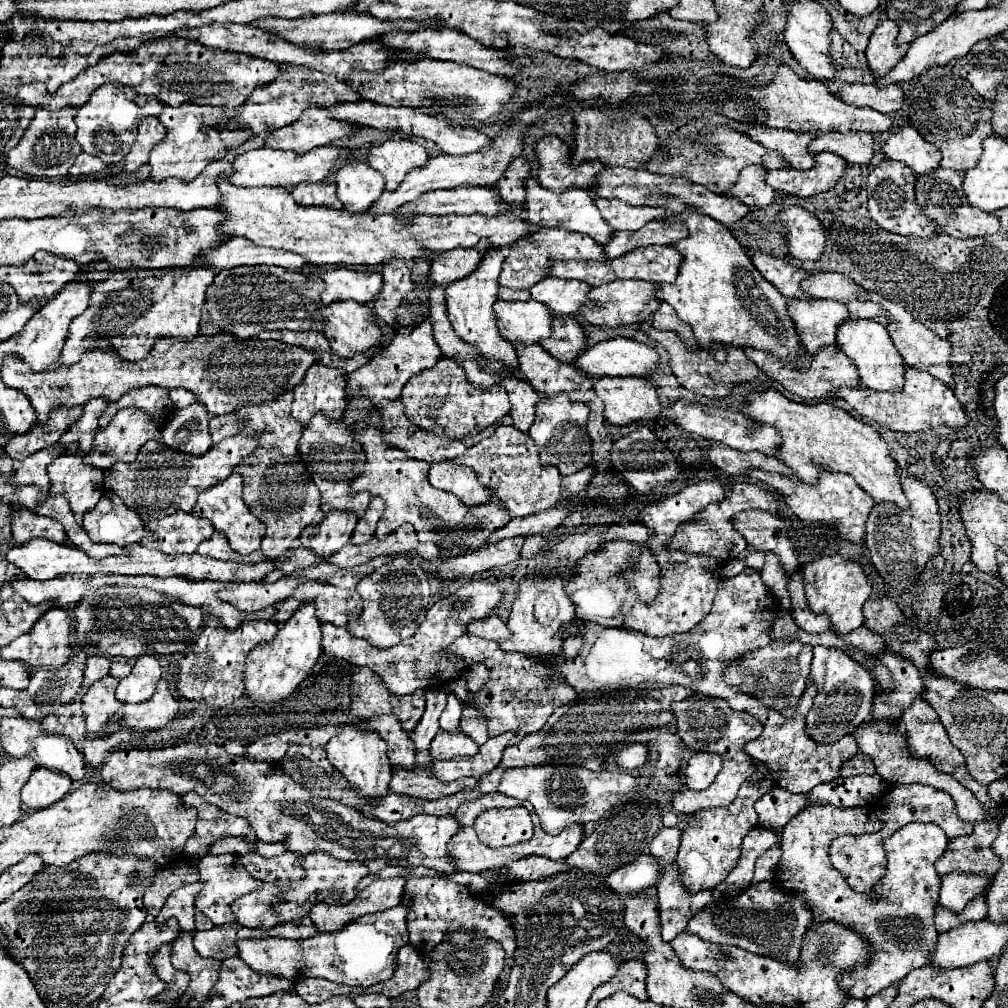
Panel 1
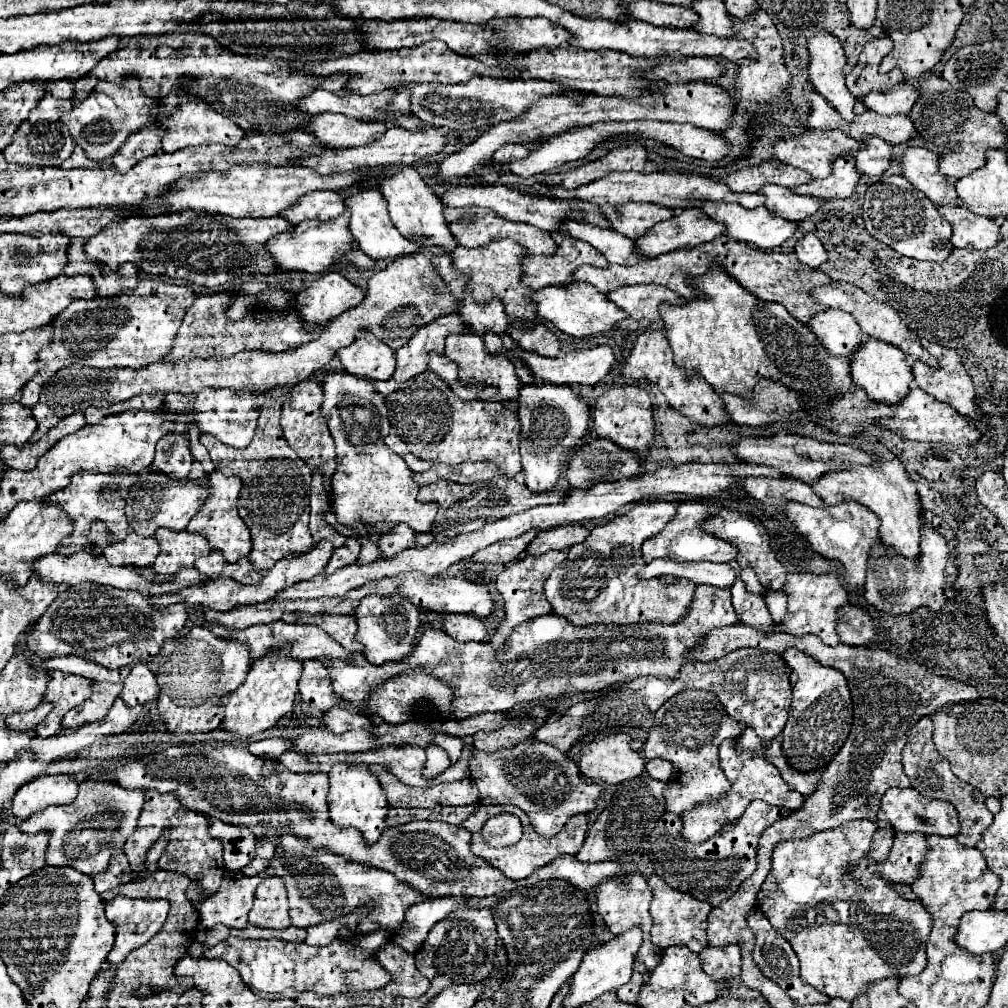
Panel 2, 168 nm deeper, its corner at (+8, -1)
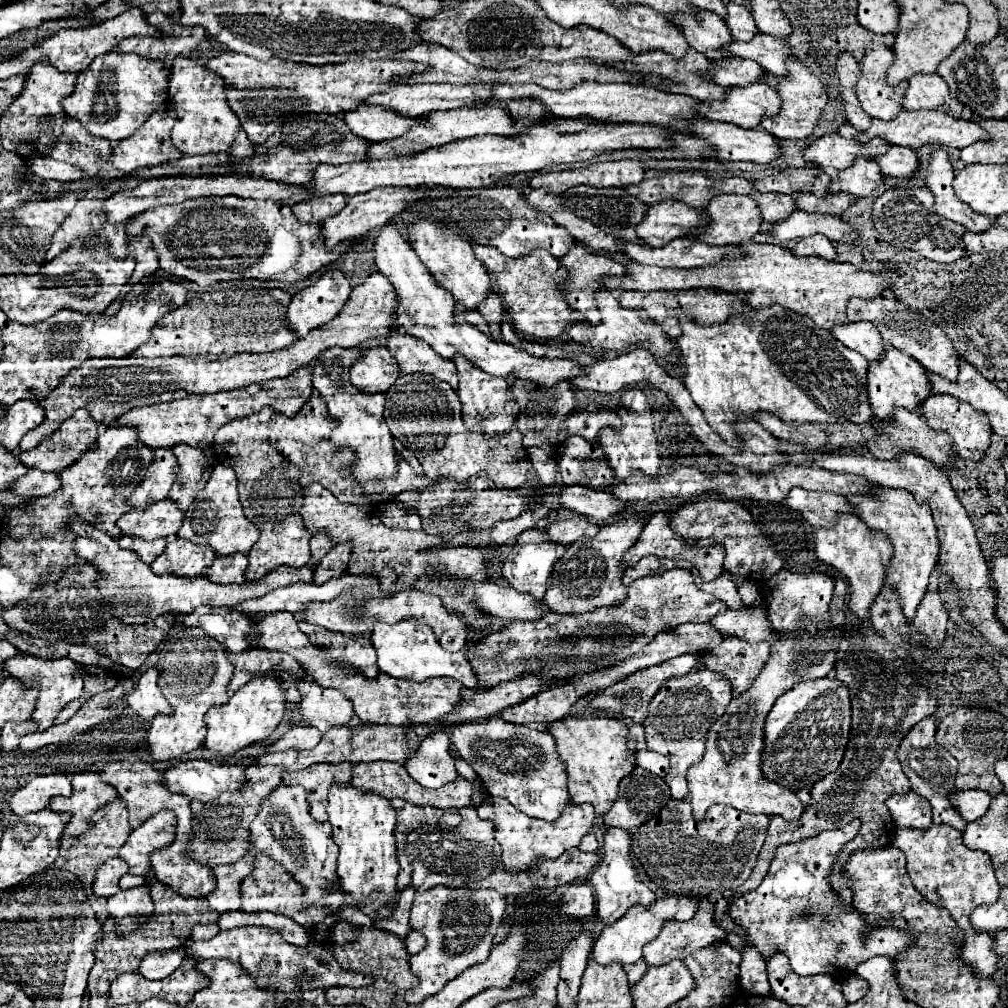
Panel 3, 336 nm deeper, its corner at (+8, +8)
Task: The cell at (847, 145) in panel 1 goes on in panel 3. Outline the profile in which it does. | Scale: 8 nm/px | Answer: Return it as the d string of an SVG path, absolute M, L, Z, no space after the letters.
M893 145L885 155L875 159L881 171L889 177L901 177L901 179L913 179L919 169L919 157L913 149L897 147Z

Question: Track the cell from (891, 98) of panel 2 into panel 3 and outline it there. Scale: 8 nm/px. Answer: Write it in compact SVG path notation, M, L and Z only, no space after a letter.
M937 73L915 75L909 79L909 89L903 97L905 109L943 109L951 117L959 119L963 105L951 97L945 79Z

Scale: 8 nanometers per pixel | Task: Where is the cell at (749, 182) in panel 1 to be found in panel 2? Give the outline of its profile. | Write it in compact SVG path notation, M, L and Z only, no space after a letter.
M765 184L761 188L761 194L765 196L765 208L769 212L773 212L779 218L787 218L791 222L797 222L815 214L817 208L823 204L821 198L797 196L789 192L789 188L783 188L777 184Z

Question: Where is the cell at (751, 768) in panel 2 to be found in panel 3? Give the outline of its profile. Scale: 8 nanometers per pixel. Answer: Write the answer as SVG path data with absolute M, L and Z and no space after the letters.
M781 569L763 583L761 595L767 595L763 599L767 619L771 629L781 635L781 641L771 645L771 655L751 687L743 695L733 697L723 717L719 717L713 727L709 727L705 755L687 771L695 819L703 819L707 809L715 803L731 805L745 813L763 813L769 817L781 815L789 821L797 821L803 813L803 805L793 791L767 781L761 773L763 723L779 695L803 679L827 677L827 673L839 661L839 643L843 633L835 629L829 619L833 579L825 573L799 575Z

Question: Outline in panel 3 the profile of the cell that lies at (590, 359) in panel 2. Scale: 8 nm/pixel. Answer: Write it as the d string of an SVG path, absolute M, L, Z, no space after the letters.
M385 225L381 229L379 237L375 239L373 253L375 253L375 263L377 263L379 271L393 283L393 287L397 289L397 295L399 295L397 325L403 327L409 335L423 339L443 359L453 361L457 355L463 355L469 363L473 363L475 367L483 369L489 375L505 377L505 375L513 373L517 379L533 381L533 383L539 383L545 387L551 387L563 379L571 379L581 373L581 367L575 361L537 359L525 351L519 351L513 345L497 343L497 341L489 339L485 333L481 333L467 321L455 321L453 319L455 299L453 299L451 291L439 287L439 283L435 283L433 275L427 271L427 267L423 267L421 259L415 255L413 247L401 237L397 227Z

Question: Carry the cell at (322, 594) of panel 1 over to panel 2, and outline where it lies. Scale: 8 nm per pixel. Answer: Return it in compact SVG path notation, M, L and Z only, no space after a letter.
M289 612L281 620L285 622L297 622L297 624L315 624L321 626L333 640L337 640L341 646L345 646L351 652L363 652L363 644L355 640L357 622L353 614L335 614L335 616L307 616L305 612Z

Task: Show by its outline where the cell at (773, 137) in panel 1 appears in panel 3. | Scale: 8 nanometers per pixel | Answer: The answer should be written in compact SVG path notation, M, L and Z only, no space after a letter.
M837 133L817 139L809 149L805 149L803 157L811 163L821 165L823 169L829 167L843 171L845 167L851 167L851 163L855 163L857 157L875 159L887 153L887 147L891 147L891 143L879 137L871 139L869 143L861 143L857 139L845 139Z

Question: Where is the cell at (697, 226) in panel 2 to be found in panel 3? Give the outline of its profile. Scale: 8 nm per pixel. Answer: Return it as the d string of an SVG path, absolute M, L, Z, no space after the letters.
M719 195L709 203L705 213L711 221L697 237L711 245L741 245L753 239L763 225L755 199L747 195Z

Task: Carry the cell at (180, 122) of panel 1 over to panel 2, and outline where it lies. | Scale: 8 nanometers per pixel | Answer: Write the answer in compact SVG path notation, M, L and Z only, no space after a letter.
M169 94L159 104L159 126L165 130L165 136L161 140L163 152L175 152L181 146L201 146L201 144L239 144L245 136L243 128L239 128L235 122L231 122L227 116L211 110L211 106L205 100L185 98L177 94Z

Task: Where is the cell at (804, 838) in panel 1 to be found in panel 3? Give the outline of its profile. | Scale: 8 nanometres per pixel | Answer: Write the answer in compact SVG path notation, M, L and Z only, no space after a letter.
M855 819L849 825L841 827L841 829L833 829L833 831L823 831L817 837L811 839L803 839L799 843L789 843L789 845L781 845L777 849L777 855L771 863L771 869L767 873L767 877L763 879L761 887L757 887L751 893L741 895L739 899L735 899L729 909L727 915L741 927L745 929L745 937L741 937L737 931L725 931L727 933L727 943L731 943L731 947L735 947L737 951L743 951L745 947L755 947L763 959L769 959L775 953L785 953L791 961L791 967L797 975L817 975L817 973L829 973L835 979L839 977L841 981L847 979L847 975L855 973L855 967L861 961L867 961L869 957L897 957L903 949L907 949L911 945L911 935L907 935L907 931L903 929L895 929L895 927L883 927L883 929L873 929L871 935L863 937L861 931L865 927L861 915L857 915L857 911L853 911L853 905L845 905L839 899L835 899L831 885L829 885L829 867L831 863L837 859L837 853L841 851L841 847L845 843L849 843L857 833L859 833L861 821Z

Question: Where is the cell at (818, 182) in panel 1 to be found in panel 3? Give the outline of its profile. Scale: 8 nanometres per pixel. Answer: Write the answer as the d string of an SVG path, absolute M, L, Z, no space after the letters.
M857 159L853 167L839 171L831 181L829 193L851 193L855 197L869 197L885 181L883 171L871 159Z

